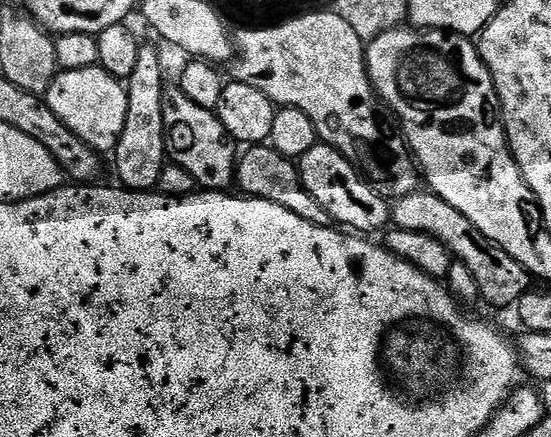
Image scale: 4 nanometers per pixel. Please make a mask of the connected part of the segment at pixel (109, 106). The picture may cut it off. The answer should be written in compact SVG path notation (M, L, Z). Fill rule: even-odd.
M102 67L60 70L50 82L46 99L59 120L78 134L86 146L101 154L111 153L122 138L126 121L128 90L125 81L114 78Z

